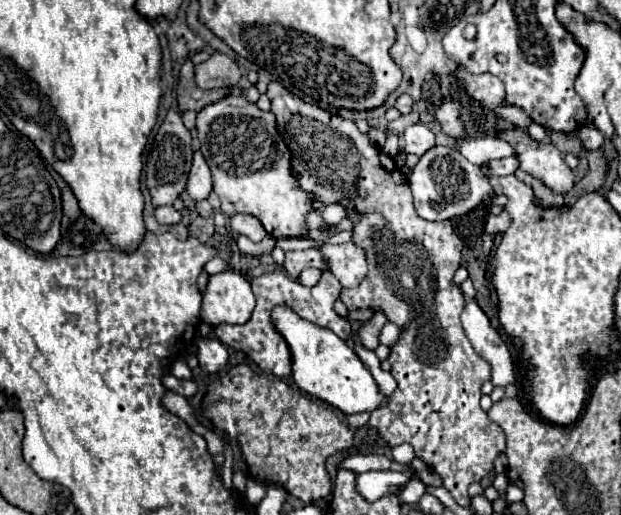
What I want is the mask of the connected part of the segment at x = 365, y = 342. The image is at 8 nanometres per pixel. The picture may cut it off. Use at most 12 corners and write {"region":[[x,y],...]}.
{"region":[[381,313],[357,329],[359,343],[375,351],[377,333],[387,323]]}

